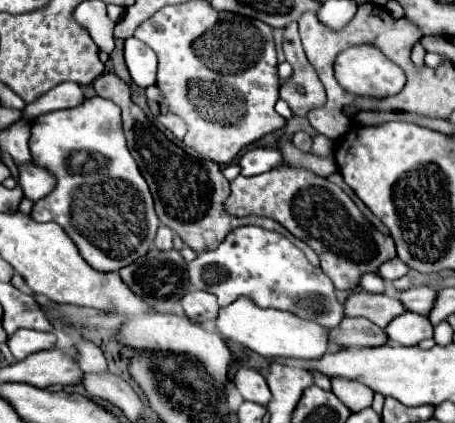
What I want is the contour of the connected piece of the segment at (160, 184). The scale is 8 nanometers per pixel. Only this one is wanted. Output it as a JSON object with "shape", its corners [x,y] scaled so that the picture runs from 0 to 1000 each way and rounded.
{"shape":[[[213,182],[209,220],[218,229],[244,234],[253,248],[270,262],[270,300],[279,324],[279,348],[310,395],[310,409],[332,447],[341,499],[354,527],[363,527],[371,541],[380,541],[411,584],[420,584],[429,598],[446,598],[459,589],[477,589],[481,574],[495,565],[503,546],[530,532],[569,532],[591,546],[618,546],[622,537],[596,518],[574,513],[538,513],[521,518],[490,499],[490,475],[503,466],[503,428],[490,418],[486,395],[468,381],[451,376],[424,376],[411,362],[376,338],[323,277],[319,267],[288,239],[288,215],[275,191],[262,182]]]}

